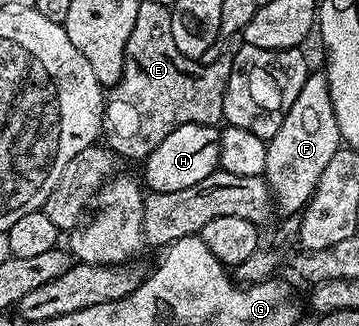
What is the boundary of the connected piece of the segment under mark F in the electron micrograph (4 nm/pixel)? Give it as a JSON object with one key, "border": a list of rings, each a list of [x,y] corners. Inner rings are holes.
{"border":[[[313,70],[306,77],[306,85],[298,92],[298,101],[290,105],[286,113],[286,121],[282,121],[282,129],[267,140],[265,172],[269,180],[278,179],[278,195],[283,205],[295,213],[303,212],[309,199],[316,191],[318,181],[322,177],[322,169],[330,165],[330,157],[341,150],[342,140],[338,121],[332,104],[331,85],[323,70]]]}

